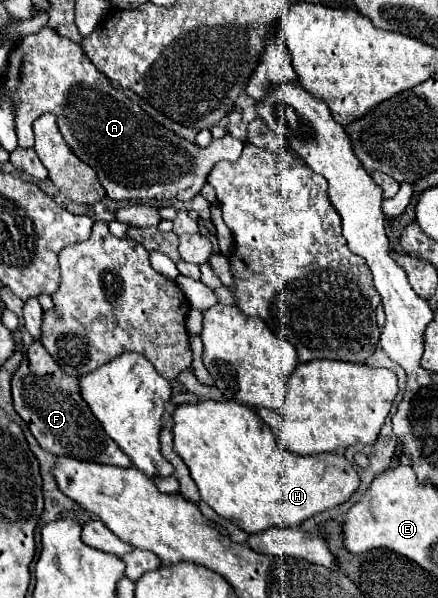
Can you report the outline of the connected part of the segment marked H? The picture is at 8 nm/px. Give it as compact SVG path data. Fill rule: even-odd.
M200 401L194 405L178 405L172 413L172 419L174 451L188 465L202 501L208 503L218 515L232 519L248 535L266 531L276 525L298 527L312 515L346 503L360 487L360 475L344 455L294 455L286 451L276 443L272 429L260 419L260 415L246 405L234 401Z

